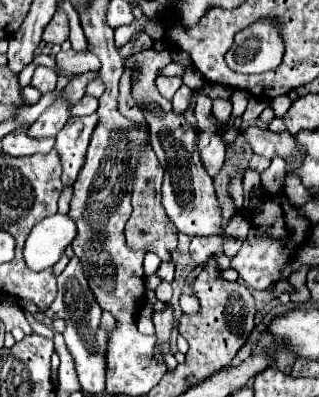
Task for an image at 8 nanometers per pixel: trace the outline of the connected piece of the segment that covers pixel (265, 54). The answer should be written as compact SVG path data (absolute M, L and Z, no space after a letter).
M257 21L239 31L225 55L227 65L237 73L265 73L283 59L283 41L271 21Z

